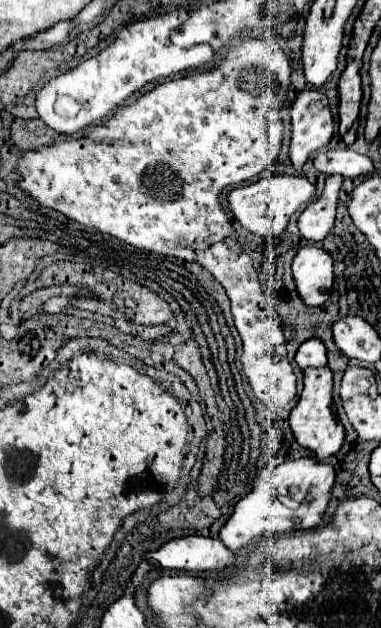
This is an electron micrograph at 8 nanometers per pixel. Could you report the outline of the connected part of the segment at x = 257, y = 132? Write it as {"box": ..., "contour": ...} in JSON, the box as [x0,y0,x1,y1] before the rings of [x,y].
{"box":[19,37,297,407],"contour":[[[245,37],[241,39],[241,43],[237,47],[227,49],[227,57],[223,59],[223,63],[217,69],[205,71],[205,73],[195,73],[191,77],[183,77],[183,79],[173,79],[173,81],[165,81],[161,85],[157,85],[153,91],[145,93],[143,97],[139,97],[135,103],[123,107],[117,111],[117,115],[113,115],[111,121],[103,123],[101,127],[95,129],[95,137],[87,137],[81,141],[61,141],[55,143],[51,147],[41,147],[39,151],[27,151],[21,161],[19,161],[19,169],[21,169],[21,177],[19,177],[19,187],[23,191],[27,191],[33,199],[37,199],[43,207],[51,207],[59,213],[63,213],[65,217],[79,221],[81,225],[87,227],[95,227],[101,233],[109,233],[121,241],[127,241],[129,245],[137,247],[137,249],[145,249],[145,251],[153,251],[153,253],[161,253],[161,255],[171,255],[171,257],[181,257],[183,261],[197,261],[199,265],[203,265],[227,291],[227,297],[231,299],[231,311],[233,311],[233,321],[235,327],[241,335],[243,341],[243,355],[241,355],[241,363],[243,363],[243,371],[253,387],[253,367],[257,367],[257,389],[259,389],[259,399],[281,399],[281,407],[285,407],[289,403],[289,397],[293,399],[297,393],[297,377],[293,373],[291,363],[287,361],[287,339],[285,335],[273,335],[273,333],[283,333],[281,329],[281,319],[277,309],[269,303],[269,299],[263,293],[263,285],[259,279],[257,269],[253,267],[251,257],[241,249],[235,231],[229,223],[229,219],[225,217],[225,211],[219,203],[219,195],[223,189],[231,187],[231,185],[239,185],[255,175],[261,175],[265,169],[273,165],[279,157],[281,151],[281,143],[283,143],[283,121],[279,117],[279,111],[283,109],[285,101],[287,101],[287,91],[289,91],[289,83],[291,83],[291,65],[289,59],[285,55],[285,51],[281,49],[279,43],[275,41],[267,41],[261,37]]]}

